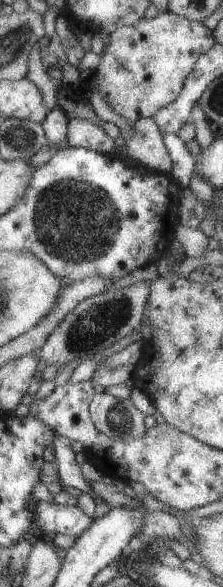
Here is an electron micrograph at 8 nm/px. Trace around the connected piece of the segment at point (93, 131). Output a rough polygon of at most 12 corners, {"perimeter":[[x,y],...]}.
{"perimeter":[[69,119],[68,147],[115,155],[95,121]]}

